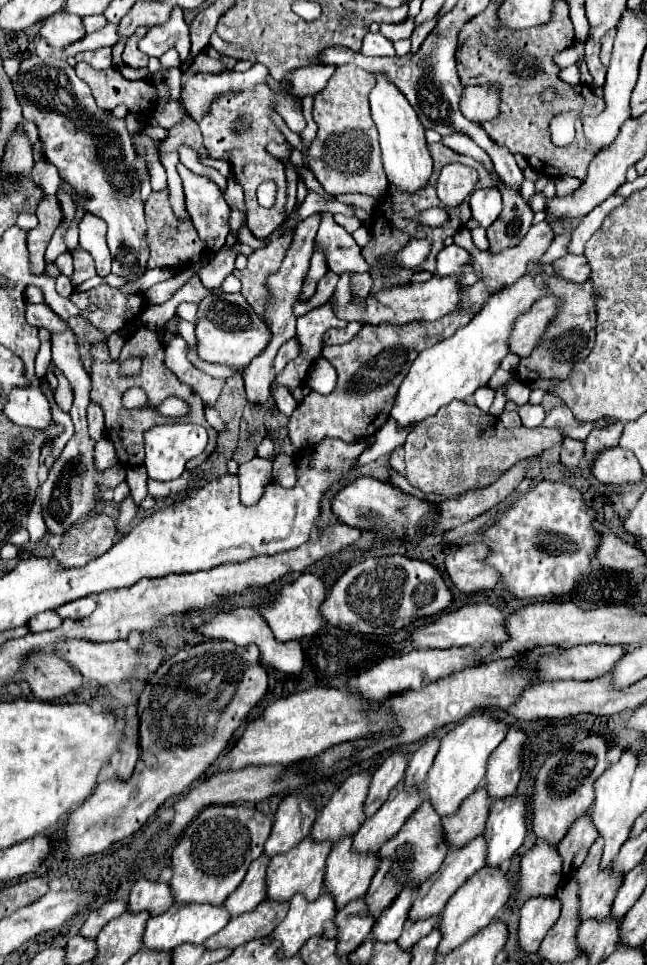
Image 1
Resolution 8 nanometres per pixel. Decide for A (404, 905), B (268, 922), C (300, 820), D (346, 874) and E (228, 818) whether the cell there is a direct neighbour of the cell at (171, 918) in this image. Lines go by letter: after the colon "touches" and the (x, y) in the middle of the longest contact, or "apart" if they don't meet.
A: apart
B: touches (217, 932)
C: apart
D: apart
E: touches (198, 903)

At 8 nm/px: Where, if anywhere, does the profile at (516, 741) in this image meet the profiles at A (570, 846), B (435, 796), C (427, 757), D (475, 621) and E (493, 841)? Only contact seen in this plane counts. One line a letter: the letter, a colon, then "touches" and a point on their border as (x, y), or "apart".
A: apart
B: touches (490, 755)
C: apart
D: apart
E: touches (502, 798)

